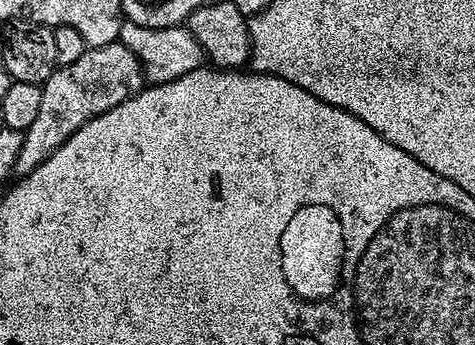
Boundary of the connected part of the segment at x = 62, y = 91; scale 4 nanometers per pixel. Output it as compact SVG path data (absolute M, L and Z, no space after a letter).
M120 40L94 49L86 47L83 55L79 55L79 59L75 59L75 63L67 63L58 67L41 86L43 100L39 106L35 123L31 123L31 127L24 130L25 138L23 147L19 147L16 172L24 175L35 171L35 167L39 167L39 163L46 161L68 137L75 135L75 131L79 131L79 127L83 127L83 123L103 115L103 111L111 111L111 107L119 107L119 103L131 99L136 93L141 92L145 84L145 72L141 70L139 59L135 59L135 55L131 55L131 51L127 51L127 47L123 47Z

